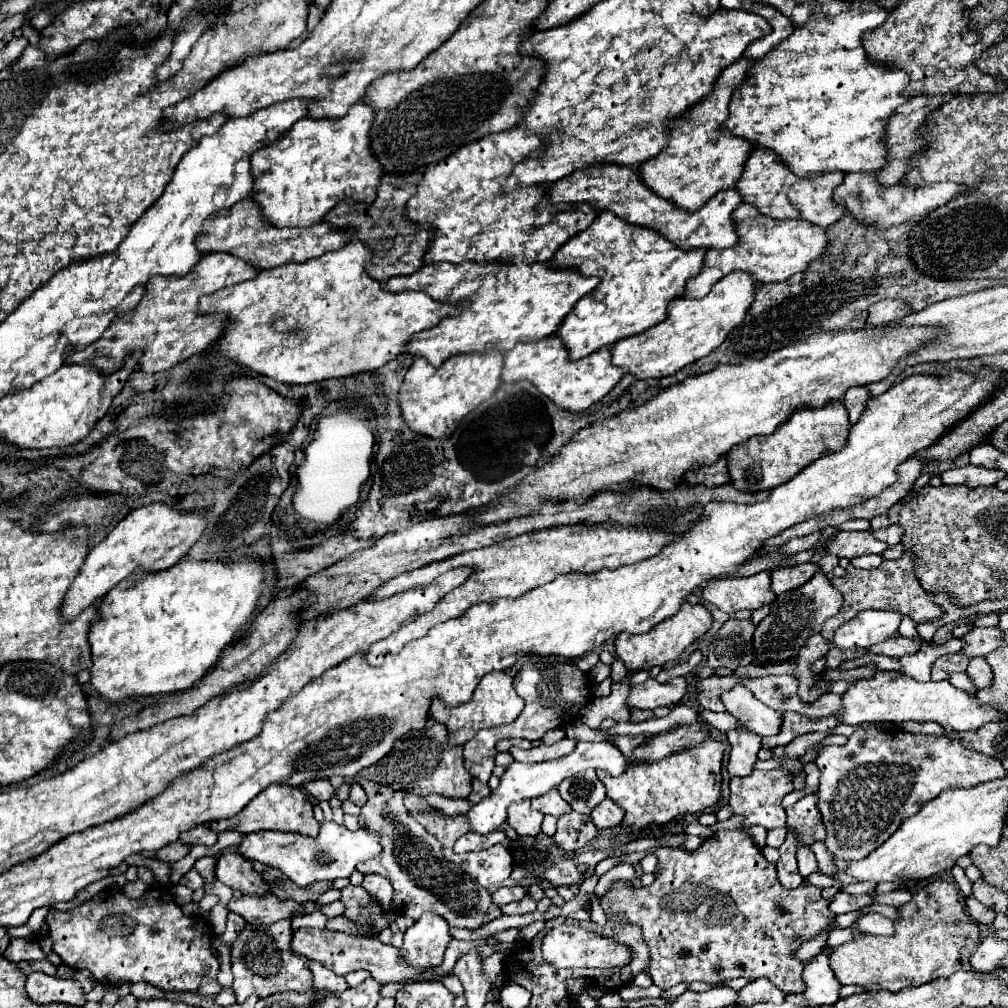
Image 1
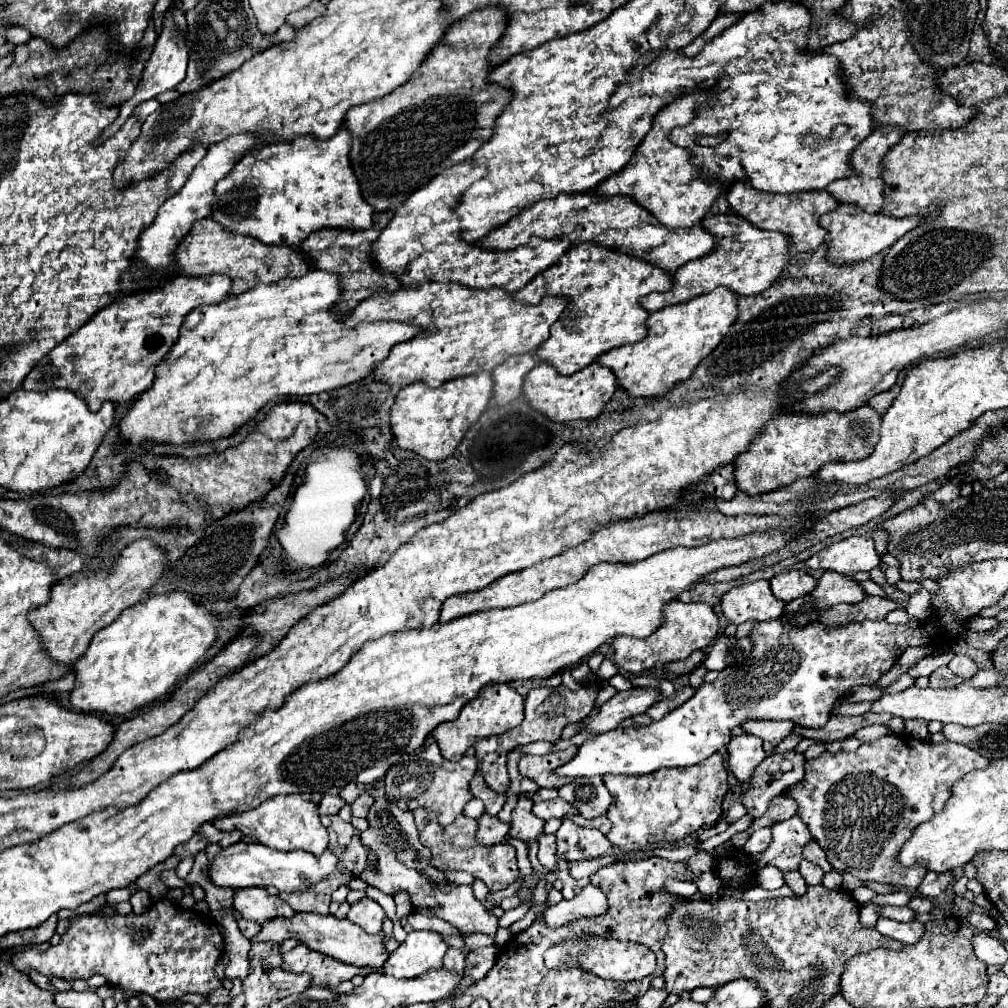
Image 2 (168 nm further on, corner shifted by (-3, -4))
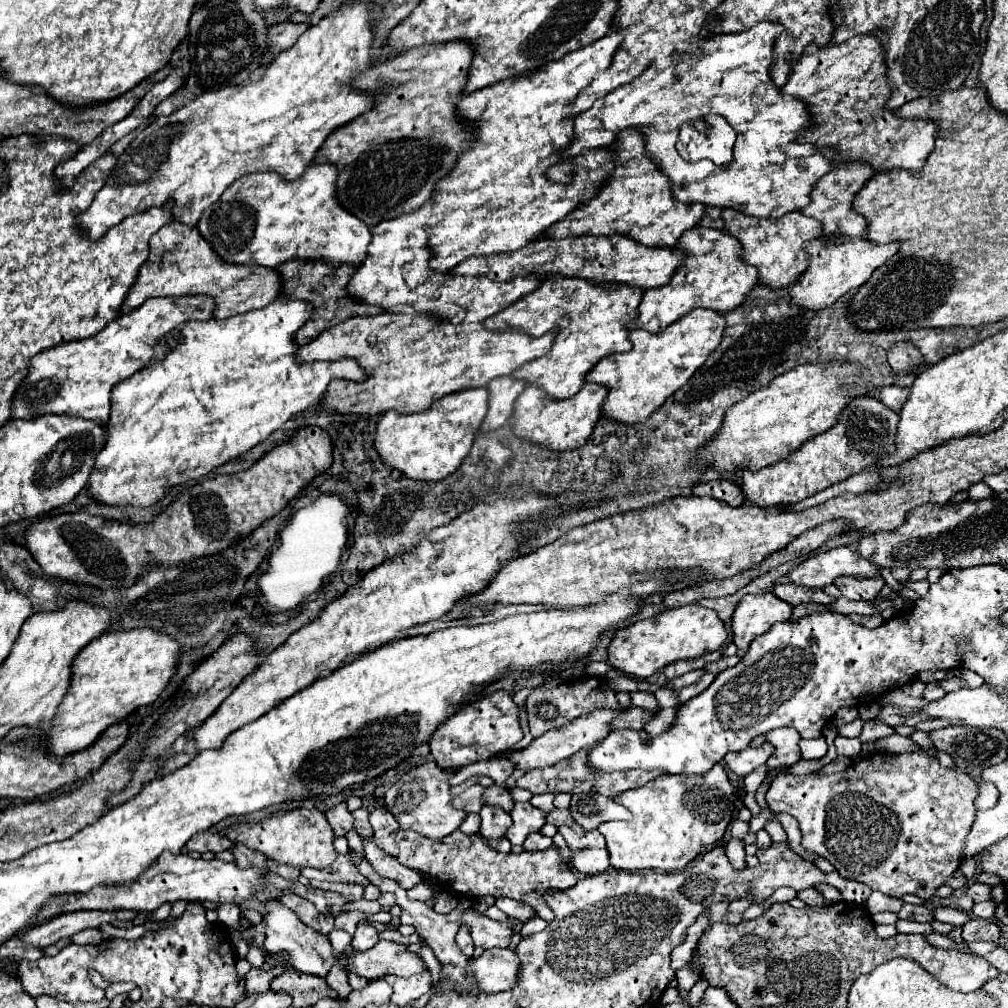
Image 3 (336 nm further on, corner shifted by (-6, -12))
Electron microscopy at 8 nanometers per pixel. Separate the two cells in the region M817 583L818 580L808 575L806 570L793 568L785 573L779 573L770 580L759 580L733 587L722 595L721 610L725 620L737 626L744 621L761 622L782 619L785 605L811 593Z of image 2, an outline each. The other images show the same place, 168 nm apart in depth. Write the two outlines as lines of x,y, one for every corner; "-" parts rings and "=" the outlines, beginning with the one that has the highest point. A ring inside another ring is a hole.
790,569
769,580
772,593
786,603
805,597
815,589
818,580
803,569
=
769,580
744,583
728,590
721,597
725,620
737,626
744,621
782,619
786,604
772,593

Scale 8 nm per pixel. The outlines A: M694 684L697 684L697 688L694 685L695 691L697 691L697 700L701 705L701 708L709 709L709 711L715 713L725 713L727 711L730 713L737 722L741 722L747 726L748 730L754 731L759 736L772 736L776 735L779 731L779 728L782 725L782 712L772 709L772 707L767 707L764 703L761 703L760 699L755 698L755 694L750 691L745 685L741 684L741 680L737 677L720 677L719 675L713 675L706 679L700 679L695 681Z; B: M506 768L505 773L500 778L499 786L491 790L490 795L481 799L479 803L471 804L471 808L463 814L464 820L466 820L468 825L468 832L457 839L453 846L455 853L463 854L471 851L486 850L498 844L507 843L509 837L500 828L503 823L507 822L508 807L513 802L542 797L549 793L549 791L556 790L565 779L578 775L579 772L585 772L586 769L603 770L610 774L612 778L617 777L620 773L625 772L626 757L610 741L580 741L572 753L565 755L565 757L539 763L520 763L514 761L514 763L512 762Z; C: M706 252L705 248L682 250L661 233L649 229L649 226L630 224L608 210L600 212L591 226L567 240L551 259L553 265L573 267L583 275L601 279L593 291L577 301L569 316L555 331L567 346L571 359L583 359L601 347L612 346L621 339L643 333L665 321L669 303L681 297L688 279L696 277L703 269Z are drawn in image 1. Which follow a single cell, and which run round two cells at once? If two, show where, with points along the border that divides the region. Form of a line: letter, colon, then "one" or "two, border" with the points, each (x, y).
A: two, border (740, 683), (734, 684), (719, 696), (726, 710)
B: two, border (499, 830), (492, 830), (486, 834), (468, 832)
C: one

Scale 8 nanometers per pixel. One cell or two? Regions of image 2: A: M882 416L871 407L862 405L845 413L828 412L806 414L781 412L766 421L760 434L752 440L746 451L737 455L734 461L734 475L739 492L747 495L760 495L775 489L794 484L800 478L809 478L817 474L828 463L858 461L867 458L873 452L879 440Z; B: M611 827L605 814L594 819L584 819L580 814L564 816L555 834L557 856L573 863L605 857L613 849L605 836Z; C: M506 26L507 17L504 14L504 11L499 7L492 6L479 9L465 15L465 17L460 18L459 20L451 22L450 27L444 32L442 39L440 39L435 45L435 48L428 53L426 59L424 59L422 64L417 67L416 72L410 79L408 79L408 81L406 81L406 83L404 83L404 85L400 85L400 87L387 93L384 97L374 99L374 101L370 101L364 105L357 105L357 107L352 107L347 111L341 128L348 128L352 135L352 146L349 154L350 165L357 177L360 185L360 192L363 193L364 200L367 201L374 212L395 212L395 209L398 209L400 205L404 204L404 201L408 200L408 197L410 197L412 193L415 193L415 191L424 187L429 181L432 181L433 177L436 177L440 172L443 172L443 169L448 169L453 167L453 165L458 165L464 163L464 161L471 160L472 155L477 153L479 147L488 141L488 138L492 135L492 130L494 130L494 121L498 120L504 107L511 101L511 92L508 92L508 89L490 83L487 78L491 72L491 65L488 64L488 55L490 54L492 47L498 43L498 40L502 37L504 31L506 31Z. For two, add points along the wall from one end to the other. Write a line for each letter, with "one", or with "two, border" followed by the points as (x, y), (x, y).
A: one
B: two, border (563, 820), (570, 819), (581, 826), (597, 828), (604, 836)
C: one

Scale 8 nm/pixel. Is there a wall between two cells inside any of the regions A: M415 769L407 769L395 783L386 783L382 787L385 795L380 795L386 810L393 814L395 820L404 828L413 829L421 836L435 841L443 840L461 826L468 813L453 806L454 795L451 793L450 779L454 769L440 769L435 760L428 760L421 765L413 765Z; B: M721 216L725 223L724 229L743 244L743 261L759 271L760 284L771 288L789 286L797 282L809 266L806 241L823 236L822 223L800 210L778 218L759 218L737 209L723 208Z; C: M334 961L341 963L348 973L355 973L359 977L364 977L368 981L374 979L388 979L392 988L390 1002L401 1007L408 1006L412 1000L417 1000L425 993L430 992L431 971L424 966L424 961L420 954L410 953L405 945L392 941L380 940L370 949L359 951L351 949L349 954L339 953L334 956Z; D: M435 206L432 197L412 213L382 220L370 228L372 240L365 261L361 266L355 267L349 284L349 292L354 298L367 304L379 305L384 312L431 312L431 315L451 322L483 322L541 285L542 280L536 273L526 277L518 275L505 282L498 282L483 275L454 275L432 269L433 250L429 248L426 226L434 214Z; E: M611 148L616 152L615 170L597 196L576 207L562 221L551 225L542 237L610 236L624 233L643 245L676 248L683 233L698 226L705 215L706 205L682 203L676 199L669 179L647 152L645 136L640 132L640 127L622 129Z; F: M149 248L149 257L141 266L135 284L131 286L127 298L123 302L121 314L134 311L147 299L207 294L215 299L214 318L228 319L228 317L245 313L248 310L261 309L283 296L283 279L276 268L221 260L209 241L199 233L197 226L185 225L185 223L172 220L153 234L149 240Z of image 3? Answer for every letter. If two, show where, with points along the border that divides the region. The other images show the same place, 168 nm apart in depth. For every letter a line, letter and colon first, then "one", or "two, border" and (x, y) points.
A: one
B: one
C: two, border (423, 965), (415, 973), (410, 973), (407, 976), (392, 975), (388, 977)
D: one
E: one
F: one

